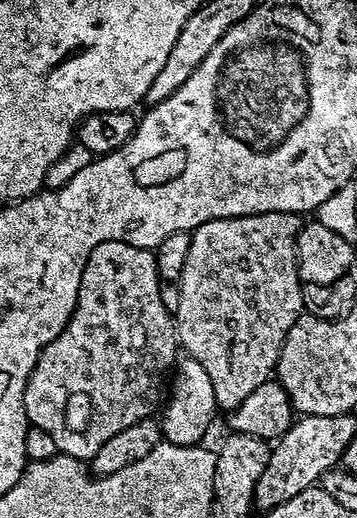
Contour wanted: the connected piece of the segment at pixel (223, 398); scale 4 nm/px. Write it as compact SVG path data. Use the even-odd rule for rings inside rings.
M259 212L255 216L234 216L233 218L221 218L210 220L201 226L197 226L191 232L189 242L189 255L185 258L185 270L181 270L181 282L179 283L179 297L177 298L177 310L173 314L175 321L175 335L177 344L186 355L192 356L205 369L205 374L213 382L213 394L215 403L220 409L234 410L257 390L267 380L272 379L279 362L279 351L289 334L289 330L297 322L299 316L304 315L303 289L299 286L299 259L295 256L295 239L299 237L301 220L294 212Z

